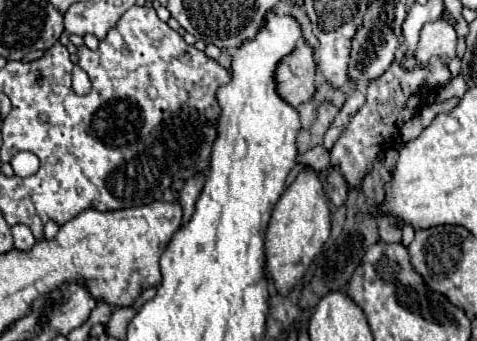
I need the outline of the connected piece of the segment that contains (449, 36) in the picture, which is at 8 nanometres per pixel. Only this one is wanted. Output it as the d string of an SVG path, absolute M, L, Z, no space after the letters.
M444 19L426 23L420 31L420 41L416 47L418 63L426 65L432 55L438 55L444 63L456 55L456 31Z

